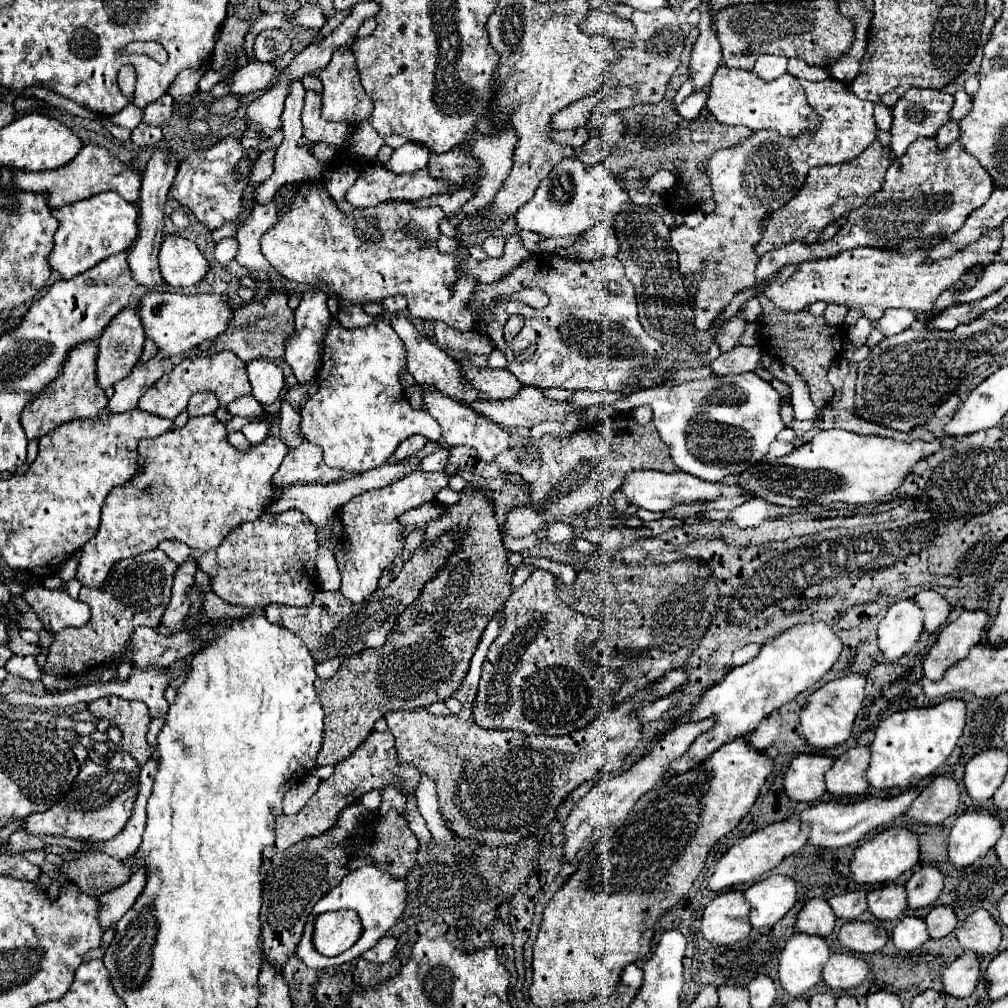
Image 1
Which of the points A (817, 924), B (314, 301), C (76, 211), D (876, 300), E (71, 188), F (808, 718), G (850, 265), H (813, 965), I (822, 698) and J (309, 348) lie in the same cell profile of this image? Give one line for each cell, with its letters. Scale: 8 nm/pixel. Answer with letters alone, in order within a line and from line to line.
A
B J
C
D G
E
F I
H

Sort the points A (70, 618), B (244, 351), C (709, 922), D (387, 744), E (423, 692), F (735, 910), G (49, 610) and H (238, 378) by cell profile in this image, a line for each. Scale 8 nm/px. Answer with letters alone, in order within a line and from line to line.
A G
B
C F
D
E
H

